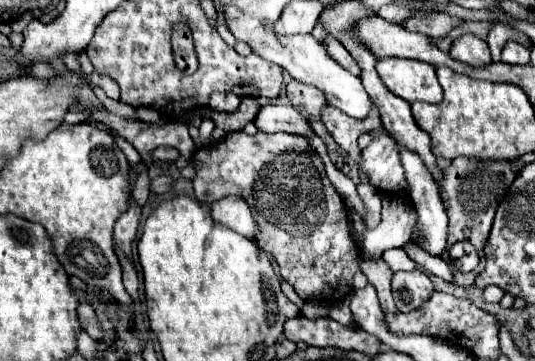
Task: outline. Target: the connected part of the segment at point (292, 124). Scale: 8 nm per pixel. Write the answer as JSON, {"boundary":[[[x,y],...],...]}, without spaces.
{"boundary":[[[262,106],[254,118],[254,124],[260,132],[288,132],[310,136],[310,124],[292,108],[292,106]]]}

